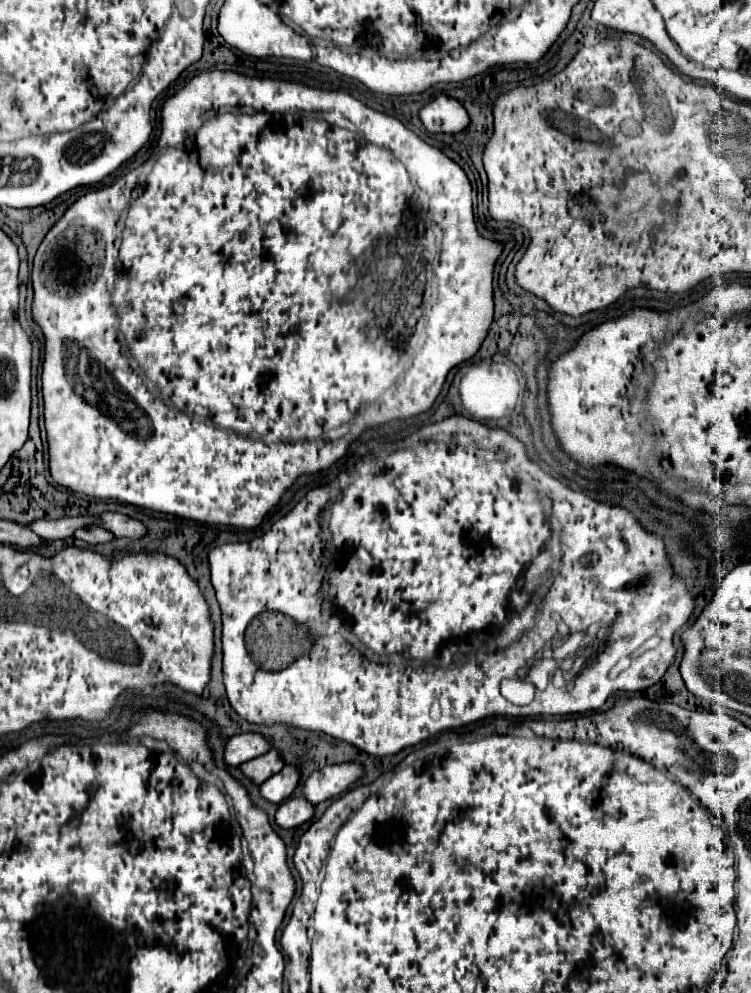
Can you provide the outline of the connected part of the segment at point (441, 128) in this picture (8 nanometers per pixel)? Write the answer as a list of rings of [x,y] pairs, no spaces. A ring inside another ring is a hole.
[[[437,96],[421,112],[421,122],[429,132],[437,134],[457,134],[469,126],[469,116],[465,108],[449,96]]]

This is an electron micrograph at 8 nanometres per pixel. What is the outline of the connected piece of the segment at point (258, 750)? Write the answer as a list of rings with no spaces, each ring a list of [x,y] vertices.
[[[259,732],[239,734],[227,742],[225,762],[229,766],[239,766],[255,756],[261,756],[267,750],[271,750],[271,742],[263,734],[259,734]]]

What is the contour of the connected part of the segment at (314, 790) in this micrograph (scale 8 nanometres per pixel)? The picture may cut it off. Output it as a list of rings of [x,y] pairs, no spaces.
[[[343,762],[333,766],[323,766],[311,774],[305,782],[305,798],[311,804],[335,798],[345,792],[363,776],[363,766],[359,762]]]

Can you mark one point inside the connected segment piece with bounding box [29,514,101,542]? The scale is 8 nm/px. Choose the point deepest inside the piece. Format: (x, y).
(50, 530)

